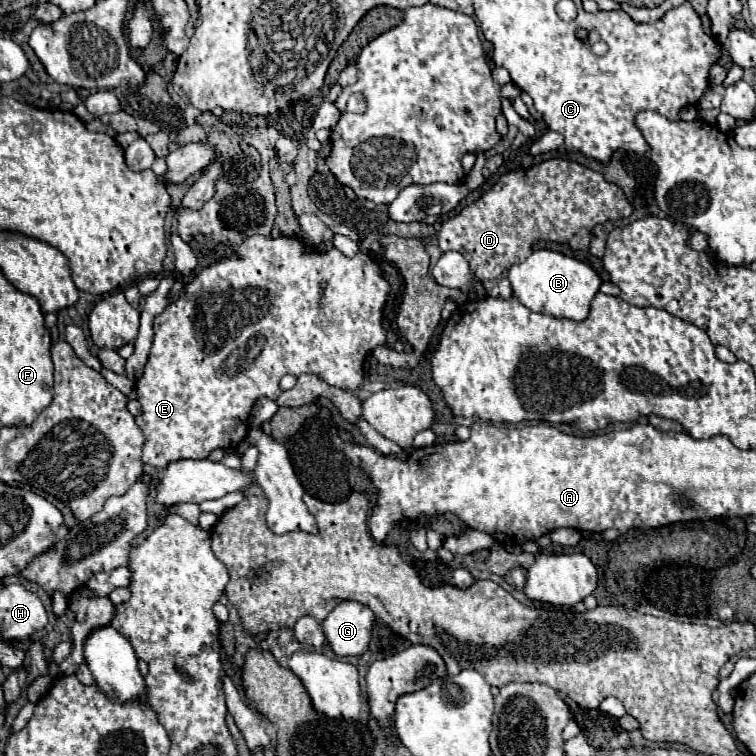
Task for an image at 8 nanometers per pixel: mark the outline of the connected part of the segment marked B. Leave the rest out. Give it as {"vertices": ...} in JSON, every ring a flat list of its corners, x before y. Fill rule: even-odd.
{"vertices":[[551,249,533,251,523,263,513,265,507,277,511,281,513,293,525,307,537,313,567,317,573,321,583,321,589,315,591,301,601,287,601,277,595,273,591,265]]}

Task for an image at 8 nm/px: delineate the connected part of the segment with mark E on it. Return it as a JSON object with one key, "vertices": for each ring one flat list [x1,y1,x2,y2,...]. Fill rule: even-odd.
{"vertices":[[213,199,207,201,197,211,179,207,177,209,177,221,179,221,179,237,183,237,185,241,191,241,191,237,197,235,197,233,211,235,215,241,225,243,229,251,237,253,239,259,235,259,235,261,233,259,215,261,213,265,203,269,185,287,183,295,177,301,171,301,165,307,165,311,155,317,155,323,153,323,155,339,153,339,153,345,151,345,151,351,149,351,149,359,147,359,143,377,137,381,137,395,139,395,139,403,143,407,143,415,137,417,135,421,137,421,137,425,141,427,141,431,145,433,145,439,147,439,147,443,143,447,143,463,149,463,149,465,157,467,159,471,165,471,169,463,175,463,175,461,181,461,181,459,207,459,207,455,213,449,217,449,217,447,235,449,237,443,247,437,249,411,251,411,253,403,259,397,269,397,269,399,277,401,279,395,281,395,279,381,287,373,291,373,295,377,305,375,305,373,315,373,315,375,321,375,333,387,341,387,341,389,349,389,349,391,359,389,363,379,365,379,365,373,363,373,363,359,365,359,365,355,371,349,375,349,379,345,385,345,385,333,383,333,383,325,381,325,381,311,383,311,383,305,387,301,387,295,389,295,389,283,381,277,379,267,369,259,369,255,357,253,357,257,349,259,343,253,339,253,335,247,329,253,315,253,301,239,289,239,289,237,273,239,273,237,259,237,259,235,255,235,255,237,243,239,241,233,237,233,237,231,233,231,233,229,223,225,223,221,219,219,219,203,213,201],[321,279,327,281,325,293,321,293,321,289,319,289,319,281]]}

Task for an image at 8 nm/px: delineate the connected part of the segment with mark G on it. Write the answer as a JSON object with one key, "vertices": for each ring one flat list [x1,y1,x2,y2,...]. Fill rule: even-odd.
{"vertices":[[341,601,323,621,323,633,335,655,363,655,371,641,373,621,375,615,367,605,357,601]]}

